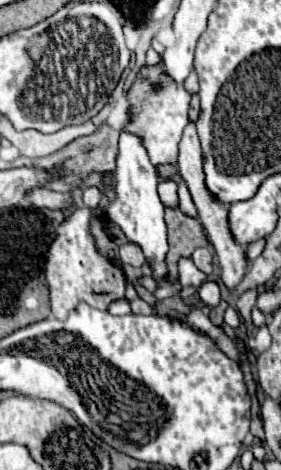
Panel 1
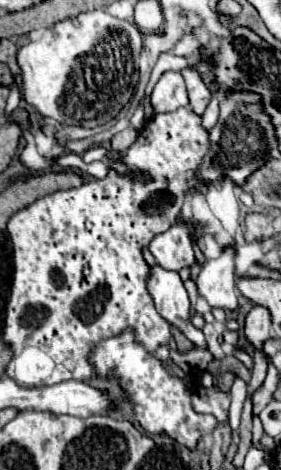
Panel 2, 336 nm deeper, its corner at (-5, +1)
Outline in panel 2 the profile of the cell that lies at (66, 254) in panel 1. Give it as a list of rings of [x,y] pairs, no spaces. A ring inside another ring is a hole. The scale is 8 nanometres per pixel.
[[[180,107],[172,113],[154,115],[146,129],[140,131],[136,143],[122,155],[122,161],[130,169],[150,175],[150,181],[108,173],[102,181],[90,181],[76,189],[46,195],[10,219],[8,233],[14,245],[14,283],[6,307],[4,341],[12,345],[14,357],[6,369],[8,377],[28,389],[56,385],[66,379],[90,379],[94,377],[94,367],[86,361],[90,347],[100,339],[118,335],[126,327],[134,327],[138,341],[150,351],[156,351],[160,343],[168,345],[170,325],[156,311],[150,293],[146,293],[144,279],[148,265],[140,249],[178,221],[184,193],[200,187],[194,169],[200,165],[206,149],[208,131],[202,129],[200,117],[192,109]]]

